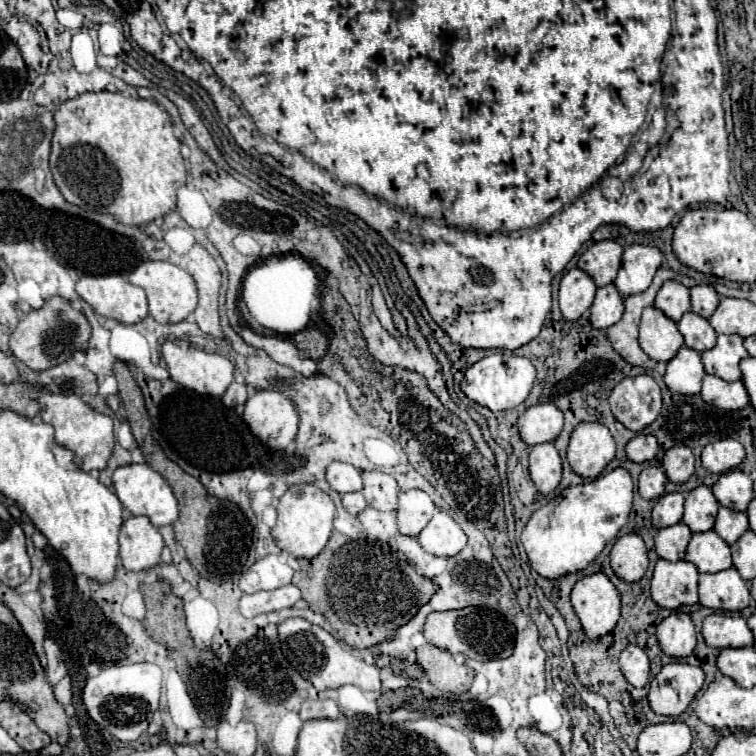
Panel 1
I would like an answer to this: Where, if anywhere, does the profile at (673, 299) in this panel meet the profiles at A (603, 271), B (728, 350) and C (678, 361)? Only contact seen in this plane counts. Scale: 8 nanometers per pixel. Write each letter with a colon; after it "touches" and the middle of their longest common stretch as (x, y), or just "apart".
A: apart
B: apart
C: apart

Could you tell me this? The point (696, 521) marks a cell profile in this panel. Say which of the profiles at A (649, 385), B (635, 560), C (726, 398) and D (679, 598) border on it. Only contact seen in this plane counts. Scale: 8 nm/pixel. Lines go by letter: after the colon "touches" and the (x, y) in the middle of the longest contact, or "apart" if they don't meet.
A: apart
B: apart
C: apart
D: apart

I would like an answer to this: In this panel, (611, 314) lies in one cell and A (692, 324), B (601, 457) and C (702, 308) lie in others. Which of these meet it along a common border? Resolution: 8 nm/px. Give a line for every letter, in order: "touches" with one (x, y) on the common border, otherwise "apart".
A: apart
B: apart
C: apart

